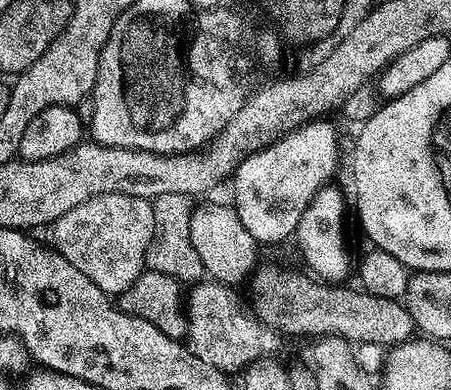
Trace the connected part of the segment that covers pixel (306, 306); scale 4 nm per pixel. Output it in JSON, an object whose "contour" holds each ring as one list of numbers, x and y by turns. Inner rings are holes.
{"contour":[[259,265,248,279,248,306,254,317,282,336,295,334,298,338,309,340,335,336,347,338,359,347,393,348,415,337,416,327,412,316,399,299,370,295,361,288,349,290,349,285,331,284,306,274,289,270,286,266]]}

